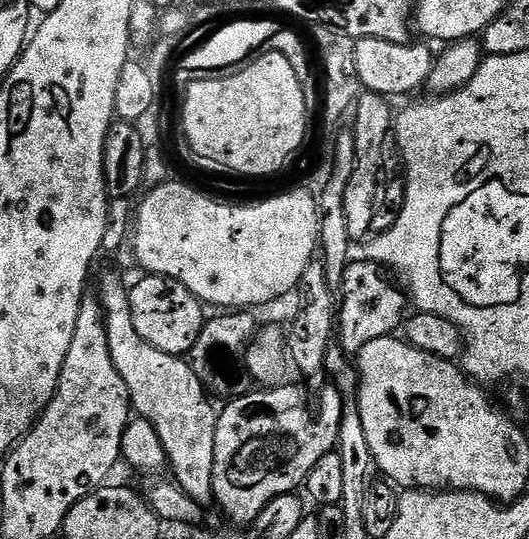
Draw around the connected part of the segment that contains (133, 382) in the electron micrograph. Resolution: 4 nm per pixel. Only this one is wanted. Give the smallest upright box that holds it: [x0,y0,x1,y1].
[95,271,218,509]

